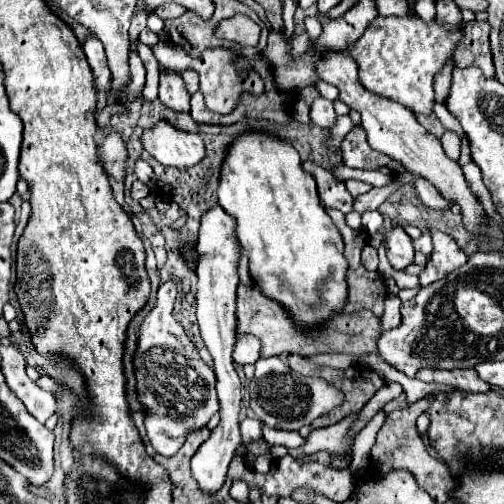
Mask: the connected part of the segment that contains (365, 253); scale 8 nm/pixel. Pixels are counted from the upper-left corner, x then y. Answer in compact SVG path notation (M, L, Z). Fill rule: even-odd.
M370 246L362 248L362 266L366 270L376 270L378 268L378 252Z

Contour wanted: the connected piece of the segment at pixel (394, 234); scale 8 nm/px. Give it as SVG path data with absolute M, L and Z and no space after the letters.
M392 226L390 230L384 230L384 246L386 246L386 258L390 260L394 270L402 270L414 260L414 248L410 236L400 228Z

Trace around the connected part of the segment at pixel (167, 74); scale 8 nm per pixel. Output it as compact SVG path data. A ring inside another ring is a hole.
M162 70L160 74L160 102L174 112L190 112L190 94L182 78L172 70Z

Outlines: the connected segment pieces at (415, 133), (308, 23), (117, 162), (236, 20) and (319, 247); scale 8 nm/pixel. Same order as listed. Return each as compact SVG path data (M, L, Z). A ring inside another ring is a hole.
M330 52L324 56L324 60L318 62L318 74L324 82L336 84L336 88L340 90L340 100L348 104L348 108L354 108L360 112L362 122L364 122L364 130L368 134L368 144L382 152L388 154L390 158L402 162L412 174L424 176L426 180L430 180L446 200L450 202L458 202L466 220L466 230L468 232L478 232L478 226L484 222L484 210L478 204L478 200L474 198L474 194L468 190L468 184L464 180L462 168L458 166L458 162L450 160L440 144L440 140L432 134L428 134L420 122L416 120L416 116L406 110L402 104L390 100L390 98L382 98L380 94L370 94L370 90L366 90L362 86L362 82L358 82L358 64L354 62L354 58L350 58L350 54L344 52ZM466 214L472 214L474 218L466 218Z
M306 16L306 18L304 18L304 26L306 26L306 32L310 34L312 40L316 40L316 38L320 36L320 32L322 32L322 26L320 26L320 22L316 20L316 16Z
M110 134L104 144L98 148L98 158L106 172L110 172L116 180L124 180L124 168L126 168L126 148L120 134Z
M233 16L216 26L216 38L232 40L242 46L256 46L260 40L260 26L248 16Z
M258 128L244 130L238 138L234 138L222 160L218 200L220 206L236 218L238 240L250 260L250 276L258 282L266 296L284 304L294 320L304 324L304 328L324 322L342 308L346 302L344 274L348 270L342 254L342 236L320 204L314 176L302 170L300 156L288 140Z

